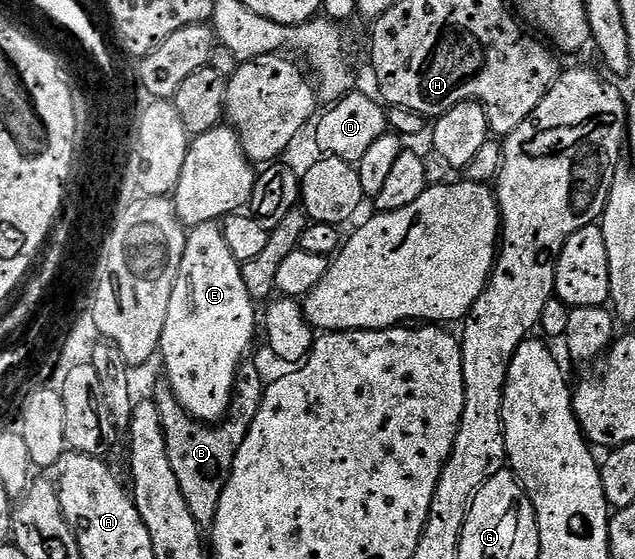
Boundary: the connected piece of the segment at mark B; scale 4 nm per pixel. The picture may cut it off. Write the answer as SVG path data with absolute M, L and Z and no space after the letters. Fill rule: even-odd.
M248 358L241 362L235 379L235 392L231 395L230 413L226 419L214 426L194 420L183 409L181 402L177 402L177 394L173 394L173 386L166 378L159 378L155 384L153 402L161 414L169 462L173 466L173 474L177 474L177 486L181 486L181 494L185 494L185 502L189 502L189 514L193 514L193 518L201 526L215 523L215 511L233 470L235 455L241 442L247 437L253 418L257 418L257 410L263 401L265 379L263 380L253 360Z

